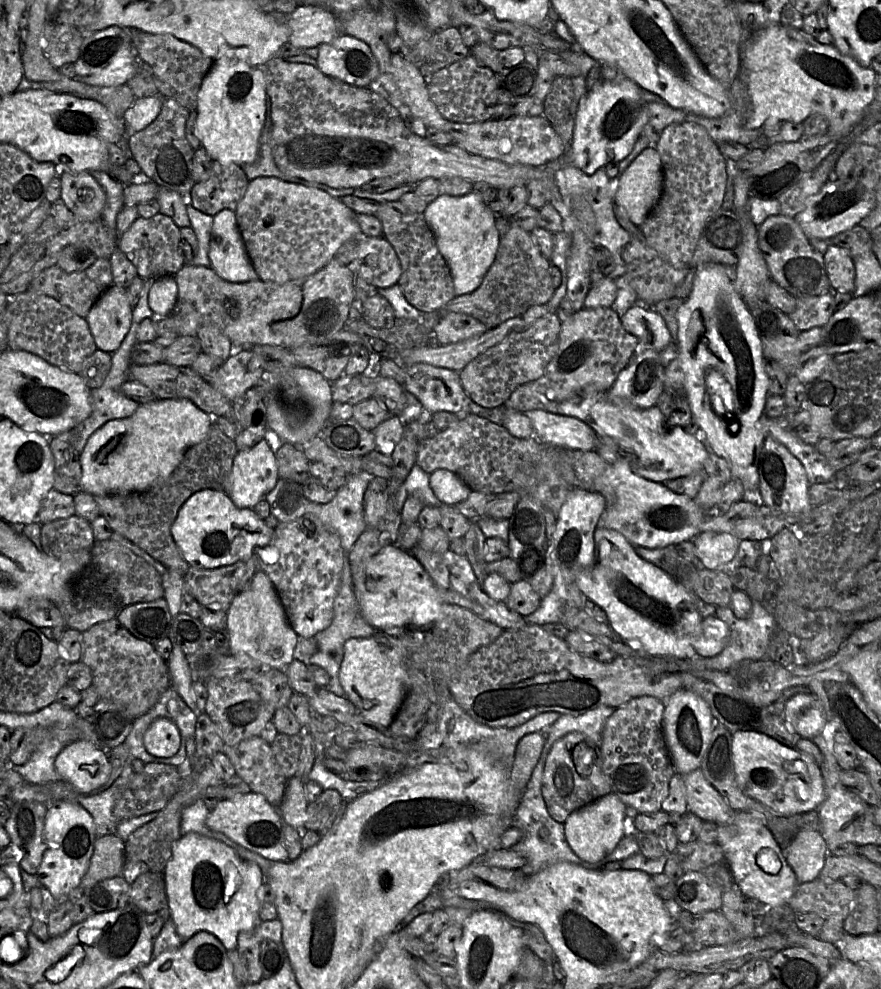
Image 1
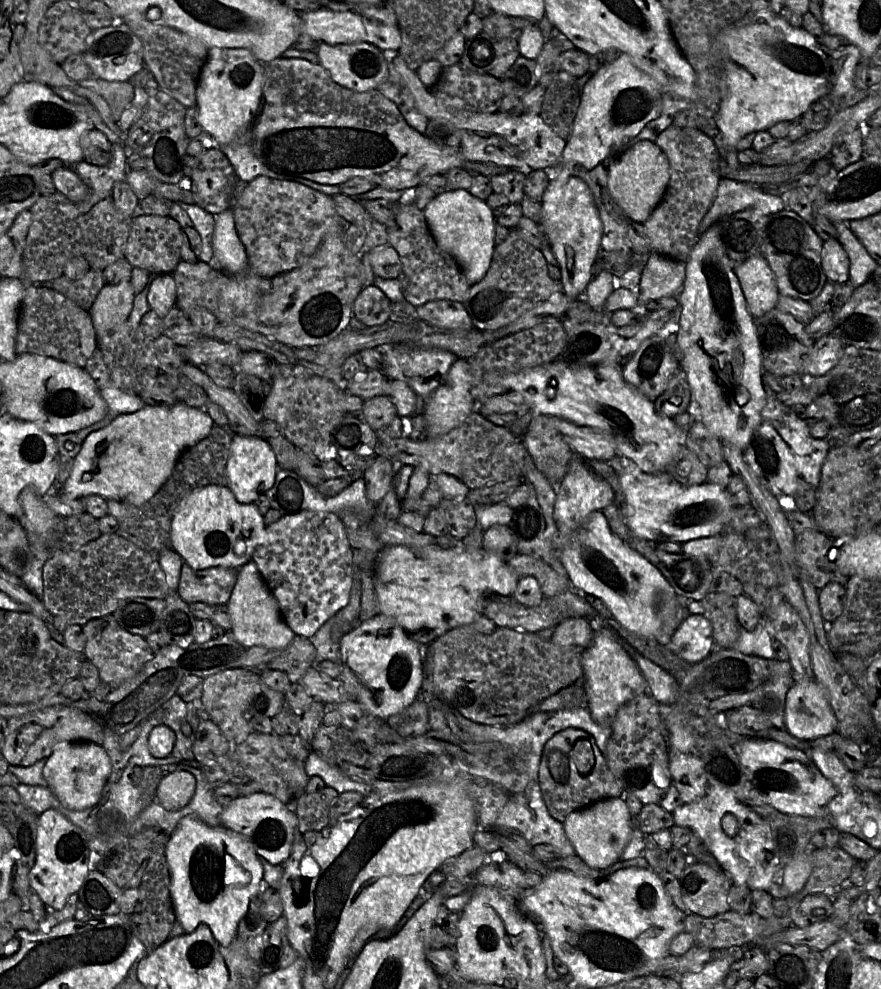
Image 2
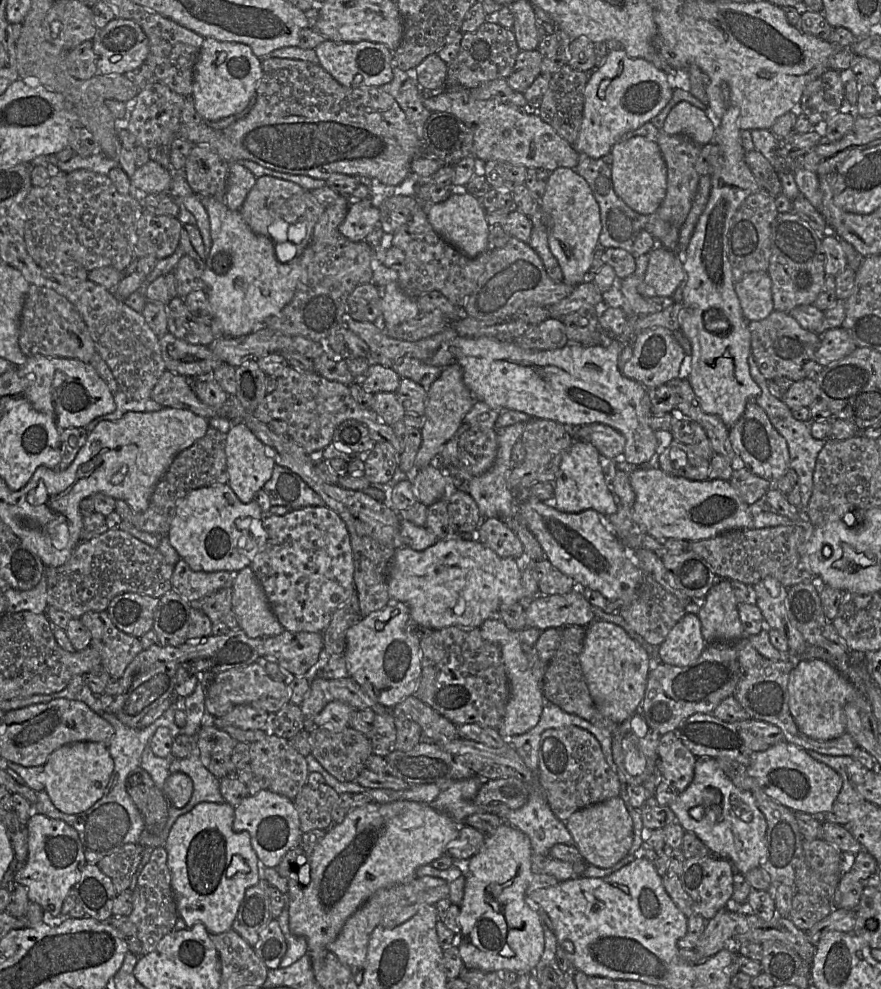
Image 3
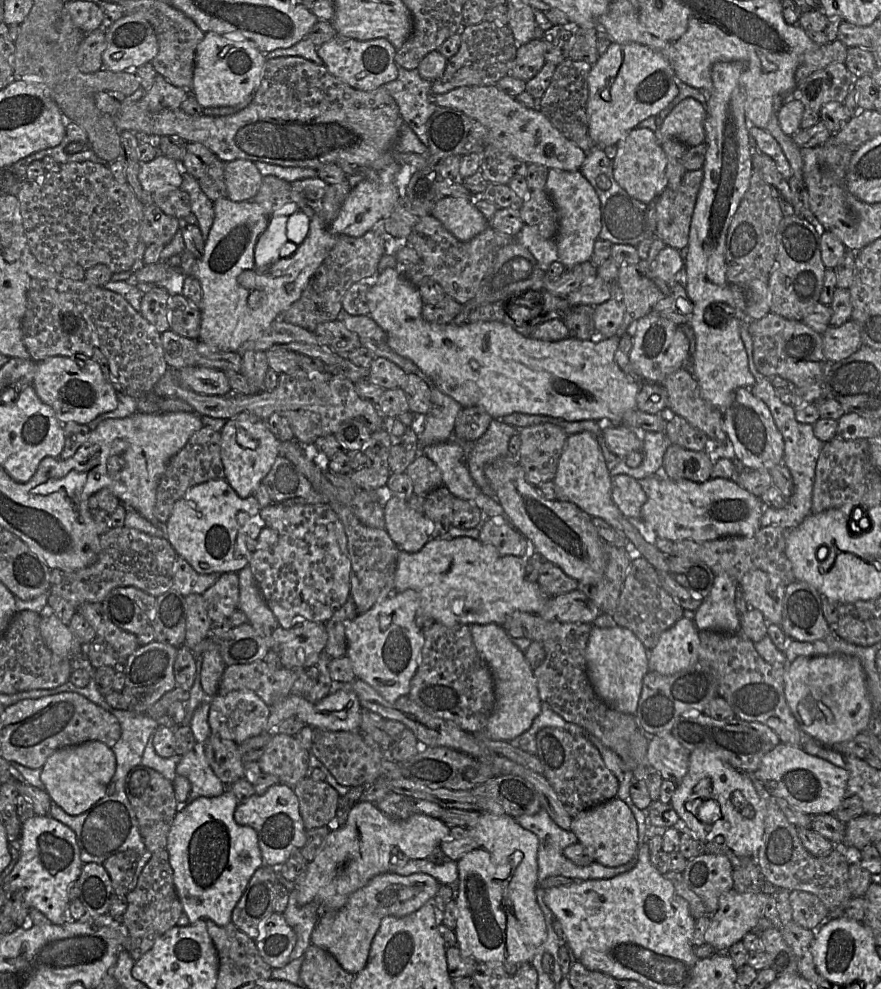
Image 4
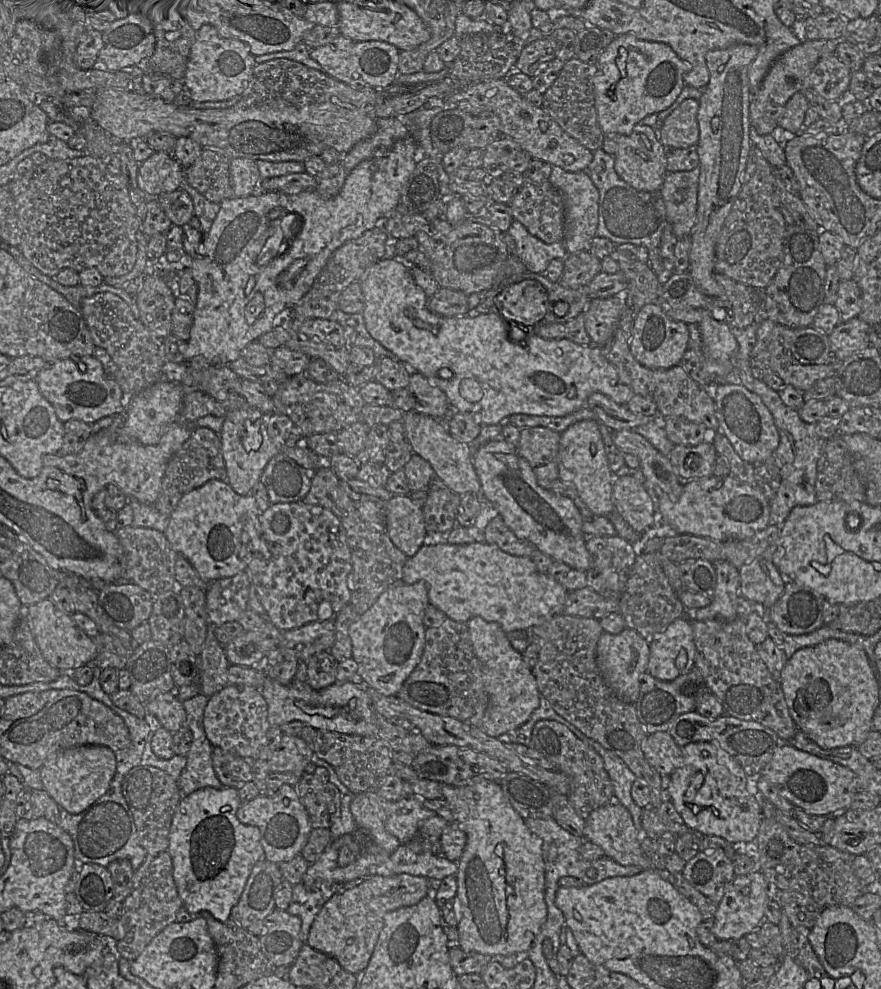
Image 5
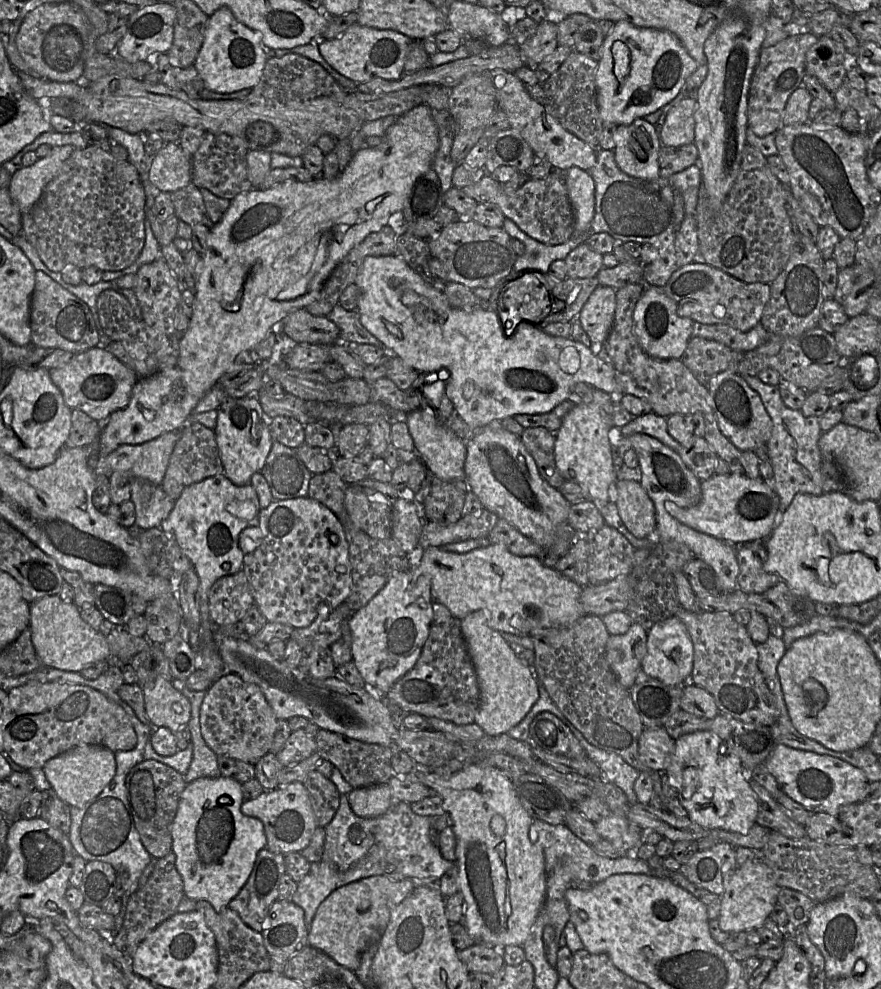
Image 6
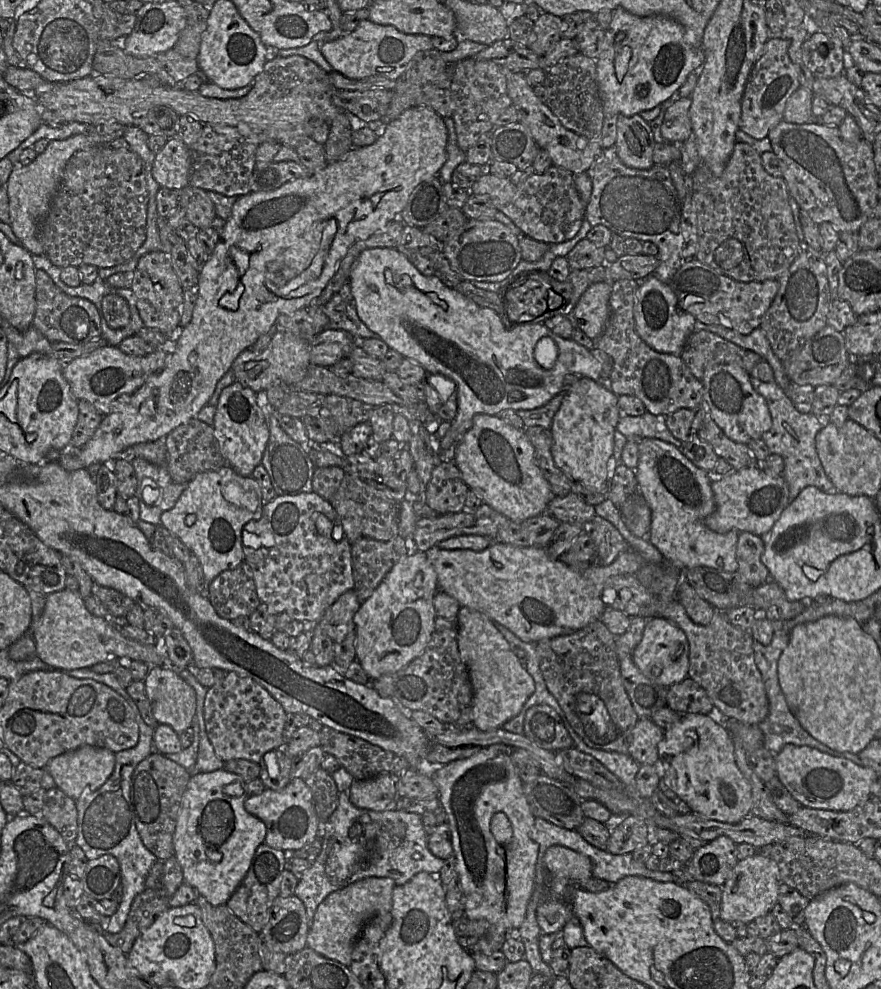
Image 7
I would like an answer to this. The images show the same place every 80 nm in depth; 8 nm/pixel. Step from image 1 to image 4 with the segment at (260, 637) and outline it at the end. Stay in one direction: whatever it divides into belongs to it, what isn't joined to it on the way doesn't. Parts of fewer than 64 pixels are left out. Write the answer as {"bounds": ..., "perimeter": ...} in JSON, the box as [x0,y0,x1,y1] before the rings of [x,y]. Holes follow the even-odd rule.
{"bounds":[238,566,277,629],"perimeter":[[[249,566],[238,572],[239,610],[244,612],[253,626],[275,629],[277,620],[267,606]]]}

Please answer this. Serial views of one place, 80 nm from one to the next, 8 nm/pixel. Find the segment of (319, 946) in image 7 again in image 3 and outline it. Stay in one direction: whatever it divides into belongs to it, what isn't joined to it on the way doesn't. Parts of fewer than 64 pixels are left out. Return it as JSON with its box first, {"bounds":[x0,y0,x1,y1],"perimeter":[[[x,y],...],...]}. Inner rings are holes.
{"bounds":[327,876,449,969],"perimeter":[[[422,876],[413,877],[407,882],[383,888],[374,893],[345,922],[337,938],[327,946],[344,965],[357,969],[363,965],[368,951],[371,934],[377,927],[393,928],[414,916],[420,907],[435,904],[449,896],[449,883],[442,878]]]}

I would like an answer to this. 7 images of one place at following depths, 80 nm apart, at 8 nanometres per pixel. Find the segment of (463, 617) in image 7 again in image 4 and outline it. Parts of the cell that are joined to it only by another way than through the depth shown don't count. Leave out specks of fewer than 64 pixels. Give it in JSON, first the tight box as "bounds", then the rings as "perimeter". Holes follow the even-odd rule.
{"bounds":[470,623,541,741],"perimeter":[[[496,623],[470,625],[474,645],[489,666],[495,703],[484,733],[493,740],[511,741],[530,728],[541,711],[541,699],[533,669],[502,625]]]}

